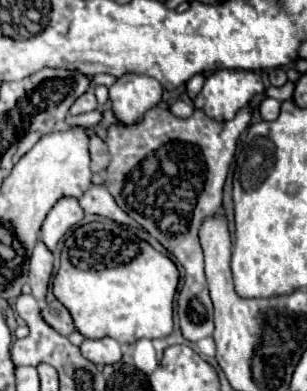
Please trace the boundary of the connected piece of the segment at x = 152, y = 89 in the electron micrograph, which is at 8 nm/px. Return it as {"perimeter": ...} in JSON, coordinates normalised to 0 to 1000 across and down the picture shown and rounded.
{"perimeter":[[[407,189],[355,225],[355,256],[388,317],[446,317],[524,256],[531,225],[505,199]]]}

